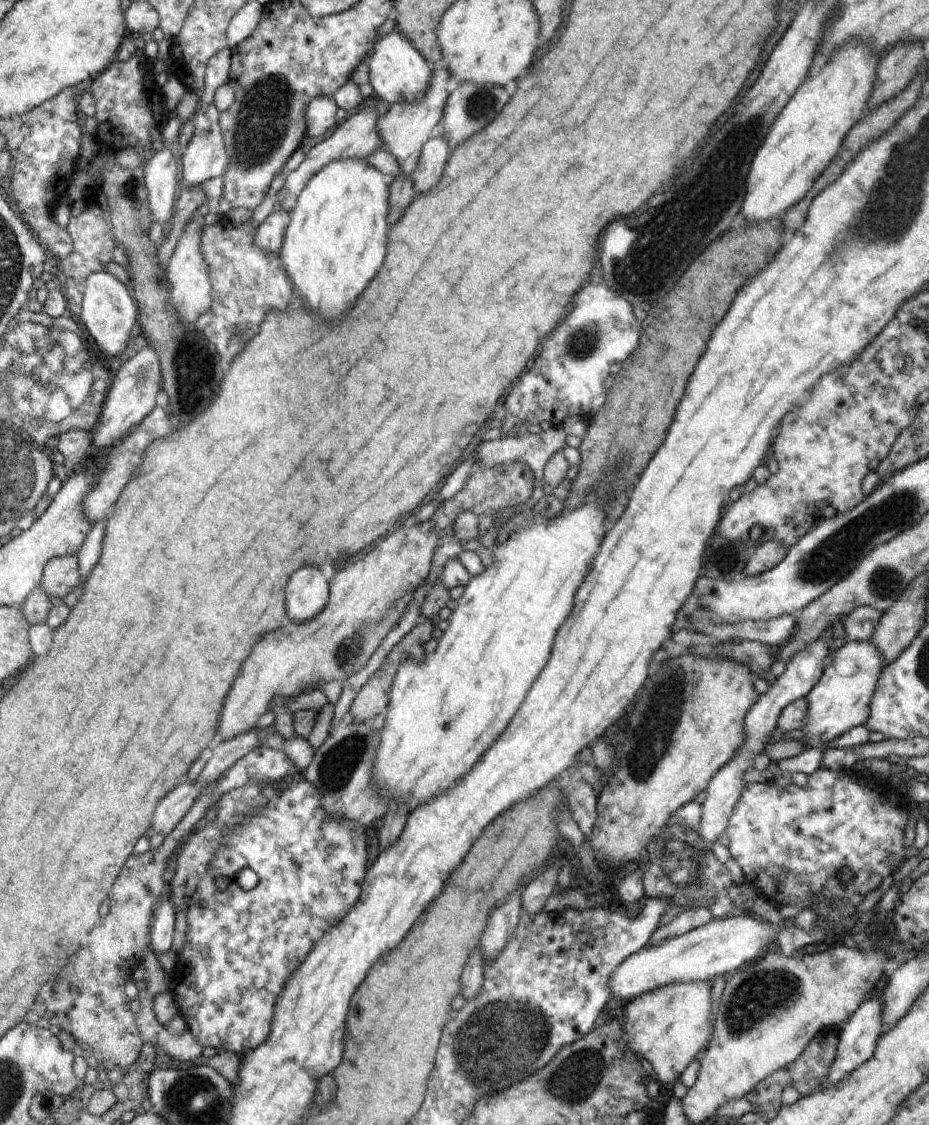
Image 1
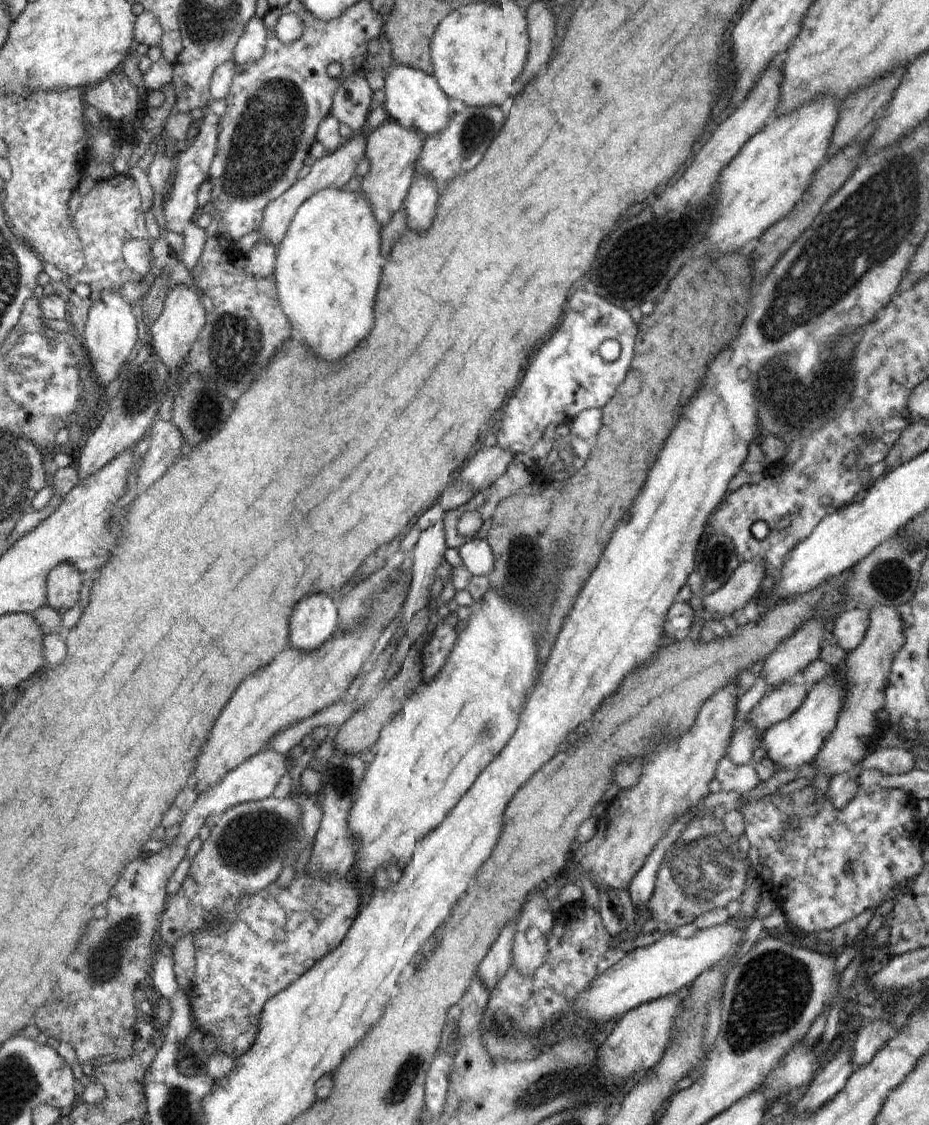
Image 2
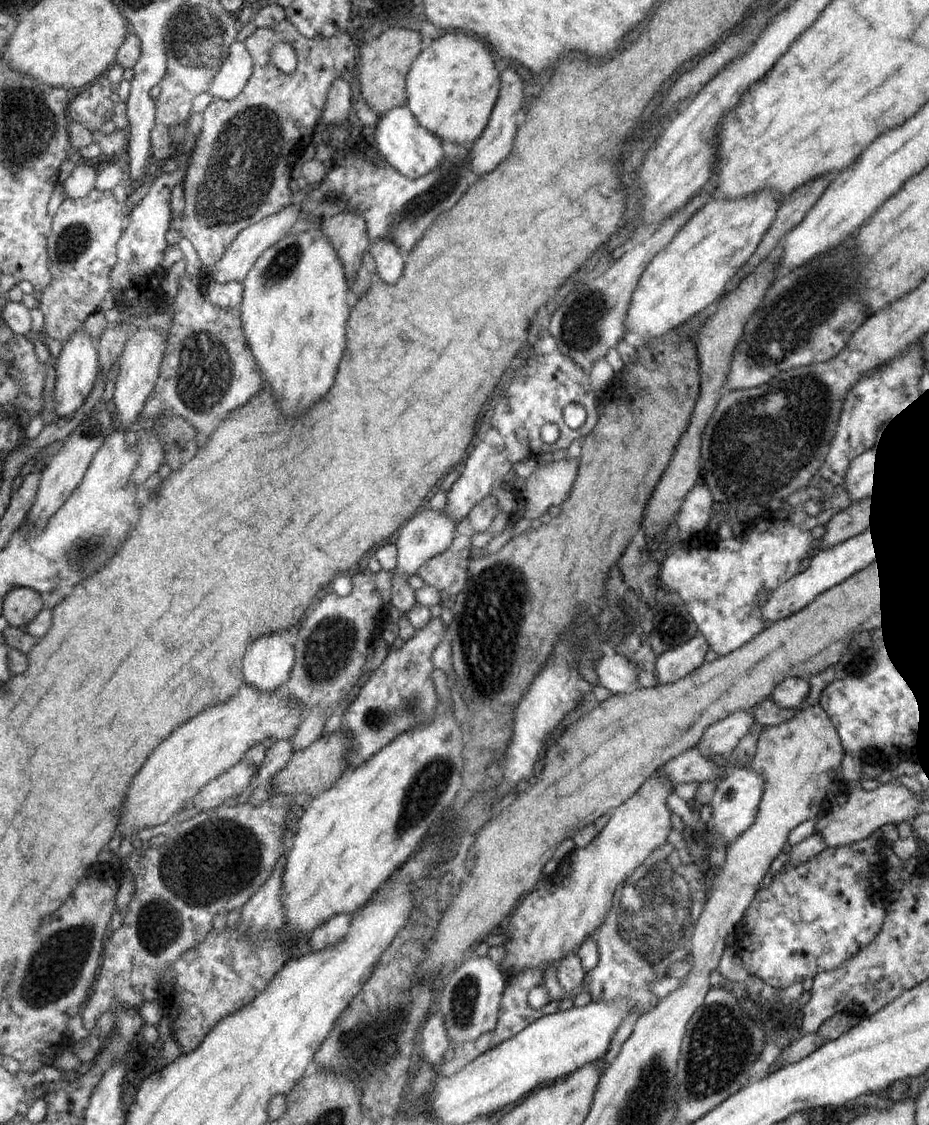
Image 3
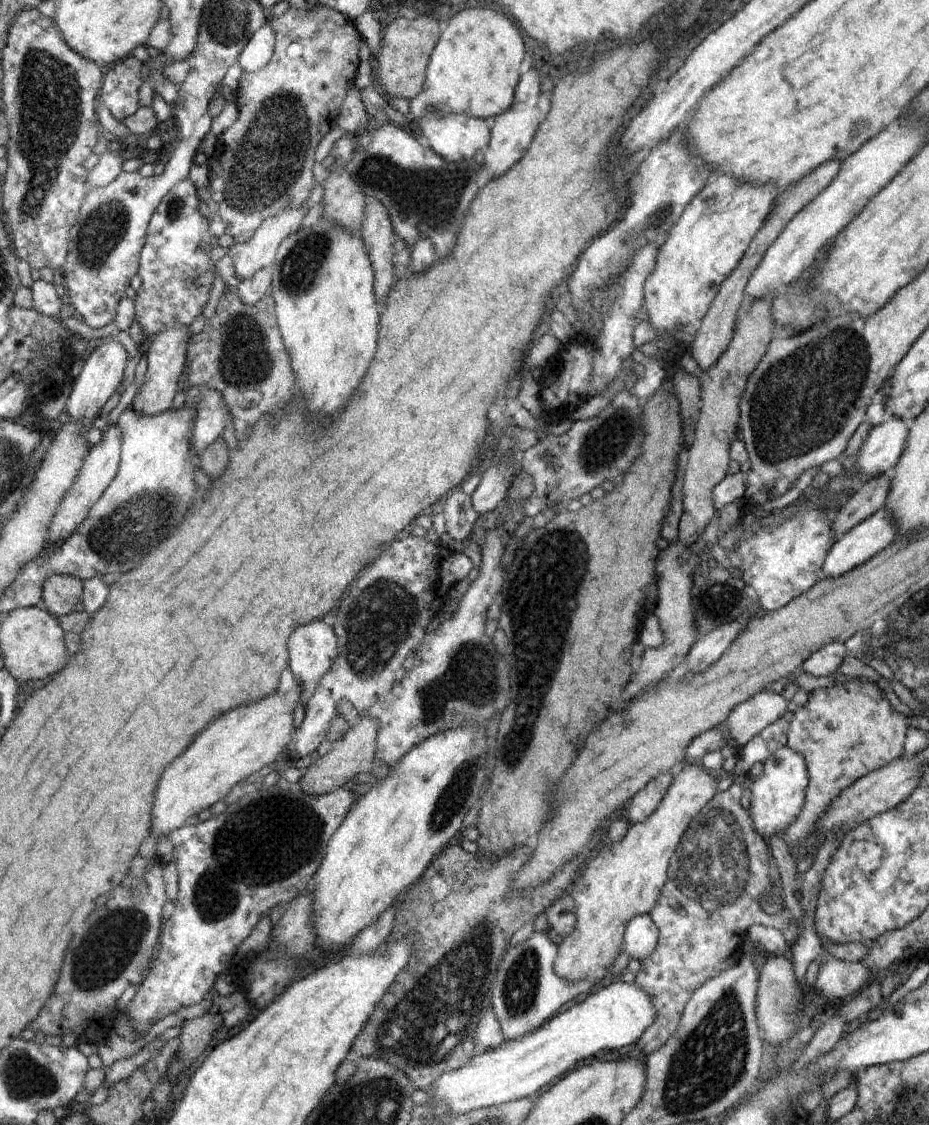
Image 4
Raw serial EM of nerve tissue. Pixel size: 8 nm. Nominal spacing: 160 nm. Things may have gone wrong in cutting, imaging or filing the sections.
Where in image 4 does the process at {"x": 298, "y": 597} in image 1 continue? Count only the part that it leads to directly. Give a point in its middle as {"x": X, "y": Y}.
{"x": 314, "y": 649}

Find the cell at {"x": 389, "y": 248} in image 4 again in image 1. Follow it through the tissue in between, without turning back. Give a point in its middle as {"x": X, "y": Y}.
{"x": 407, "y": 127}

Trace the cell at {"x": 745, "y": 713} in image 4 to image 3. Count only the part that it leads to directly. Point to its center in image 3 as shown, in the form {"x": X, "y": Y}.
{"x": 720, "y": 739}

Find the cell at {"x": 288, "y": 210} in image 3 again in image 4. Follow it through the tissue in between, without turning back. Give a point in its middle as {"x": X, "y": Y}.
{"x": 261, "y": 253}

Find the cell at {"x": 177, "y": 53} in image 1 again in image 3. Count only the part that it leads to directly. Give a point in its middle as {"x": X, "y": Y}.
{"x": 200, "y": 37}

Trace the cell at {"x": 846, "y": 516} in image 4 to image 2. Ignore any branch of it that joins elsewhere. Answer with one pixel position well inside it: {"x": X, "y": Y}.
{"x": 919, "y": 438}

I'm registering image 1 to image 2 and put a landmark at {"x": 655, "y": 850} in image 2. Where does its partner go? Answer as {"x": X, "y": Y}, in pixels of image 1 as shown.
{"x": 654, "y": 857}

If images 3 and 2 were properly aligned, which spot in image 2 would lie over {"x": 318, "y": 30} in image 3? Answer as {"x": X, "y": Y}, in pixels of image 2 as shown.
{"x": 339, "y": 8}

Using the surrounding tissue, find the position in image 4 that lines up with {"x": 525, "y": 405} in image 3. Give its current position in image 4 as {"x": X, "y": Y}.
{"x": 561, "y": 369}

